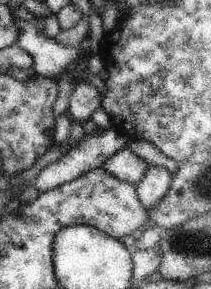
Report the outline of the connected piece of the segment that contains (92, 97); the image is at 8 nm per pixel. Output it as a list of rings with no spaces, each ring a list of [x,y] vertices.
[[[81,80],[70,96],[67,114],[73,122],[84,123],[92,118],[95,111],[102,105],[100,85]]]

